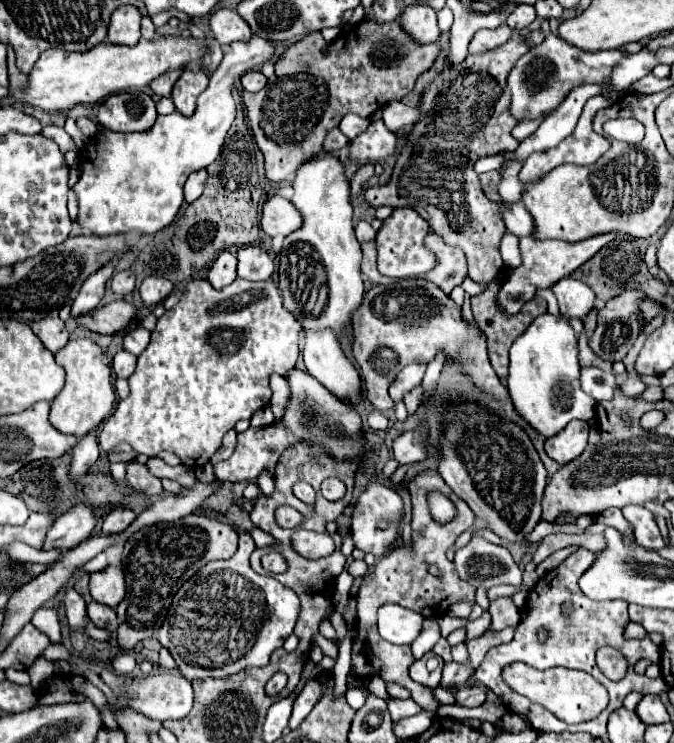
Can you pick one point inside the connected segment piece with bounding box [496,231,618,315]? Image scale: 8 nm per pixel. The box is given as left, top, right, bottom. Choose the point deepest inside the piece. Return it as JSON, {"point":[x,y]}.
{"point":[544,263]}

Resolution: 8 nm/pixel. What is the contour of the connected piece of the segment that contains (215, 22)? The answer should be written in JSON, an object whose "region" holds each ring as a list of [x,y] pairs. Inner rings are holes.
{"region":[[[230,9],[216,11],[210,17],[210,29],[220,45],[228,45],[232,41],[248,41],[252,37],[248,23],[236,11]]]}

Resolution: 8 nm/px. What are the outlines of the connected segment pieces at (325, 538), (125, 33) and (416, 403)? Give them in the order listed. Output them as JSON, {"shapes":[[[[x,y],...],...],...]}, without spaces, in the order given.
{"shapes":[[[[296,529],[292,533],[292,549],[306,559],[320,559],[328,557],[334,551],[334,541],[328,533]]],[[[132,5],[118,7],[112,13],[108,27],[108,43],[114,45],[134,45],[140,41],[140,11]]],[[[420,387],[408,391],[408,395],[404,395],[404,403],[406,403],[406,409],[408,409],[408,415],[414,415],[416,409],[422,405],[422,393]]]]}

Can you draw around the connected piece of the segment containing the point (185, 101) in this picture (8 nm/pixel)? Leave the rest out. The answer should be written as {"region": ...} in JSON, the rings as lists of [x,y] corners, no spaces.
{"region":[[[186,69],[174,83],[172,101],[182,115],[192,115],[196,109],[196,97],[208,87],[208,75],[204,71]]]}

